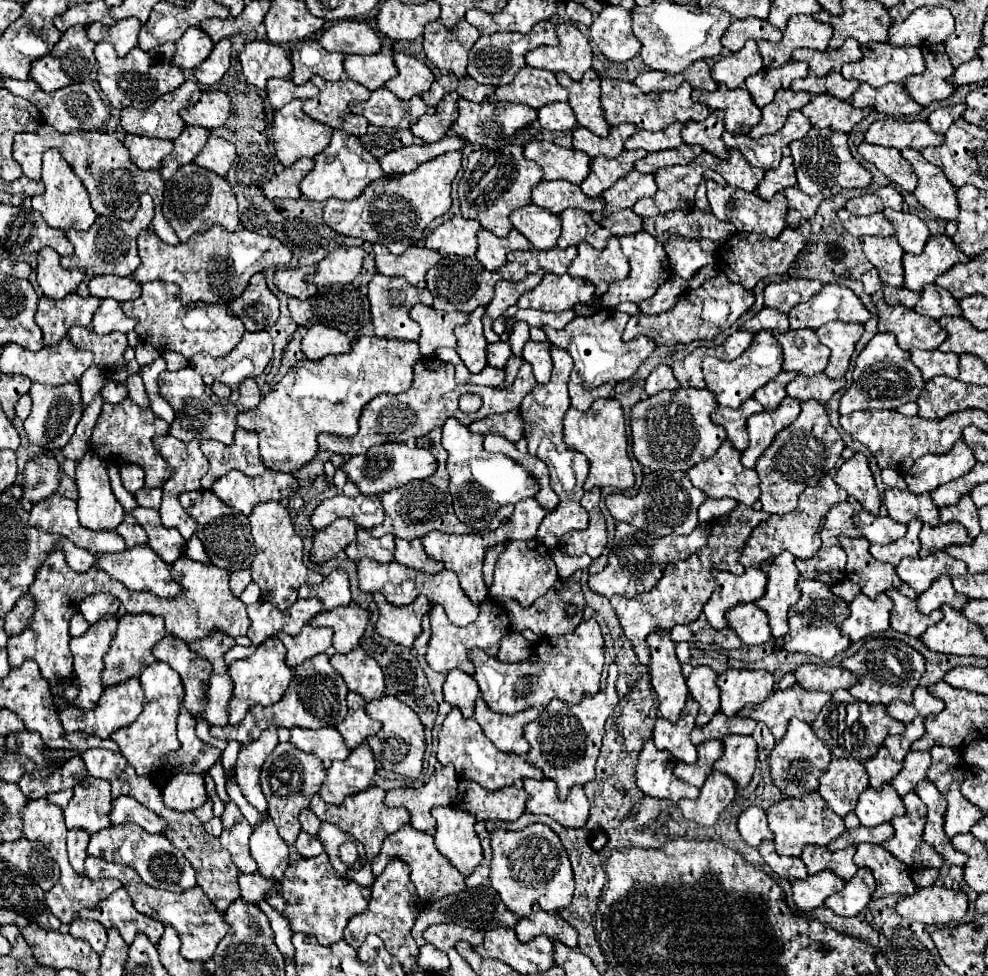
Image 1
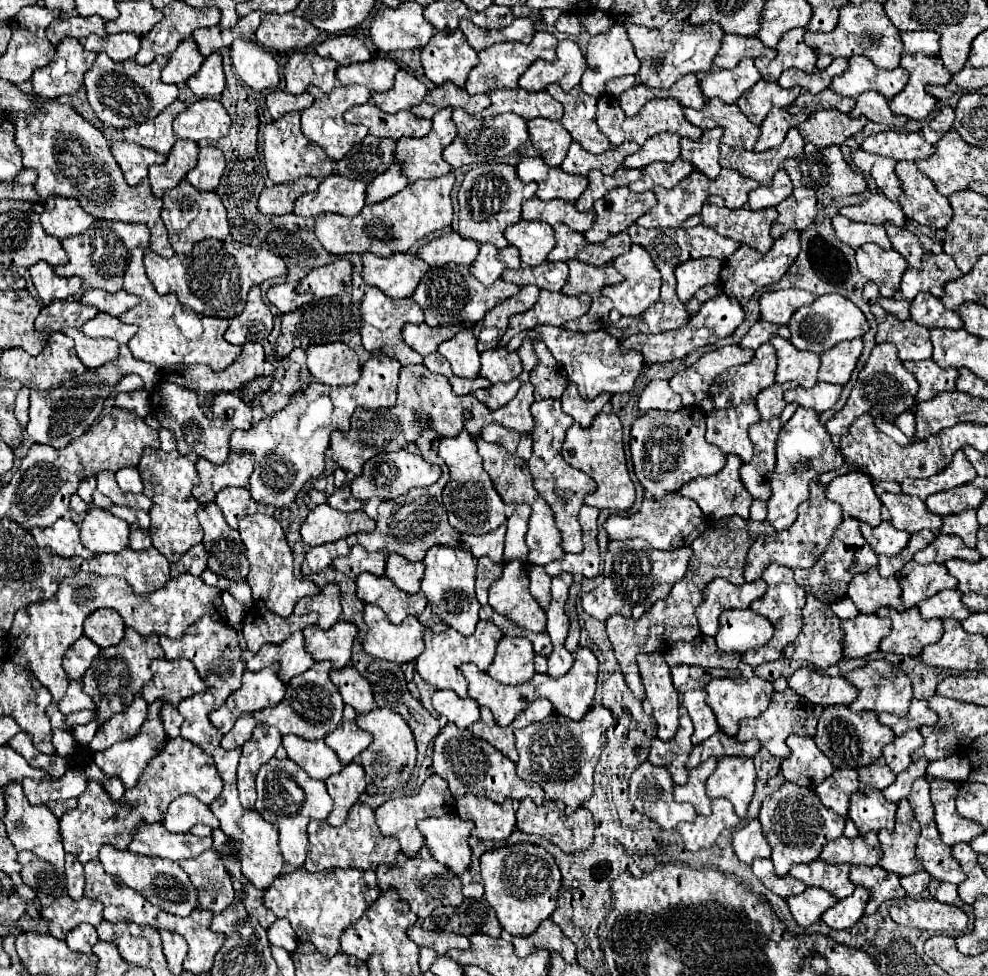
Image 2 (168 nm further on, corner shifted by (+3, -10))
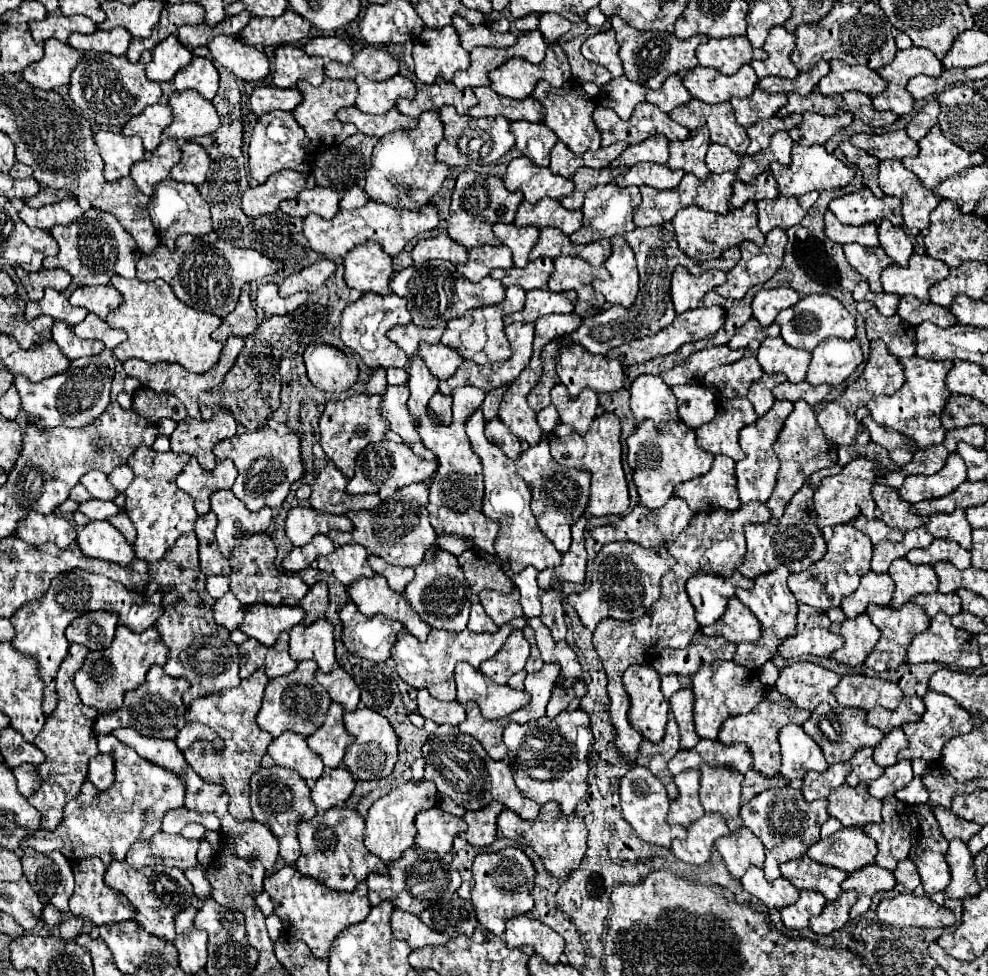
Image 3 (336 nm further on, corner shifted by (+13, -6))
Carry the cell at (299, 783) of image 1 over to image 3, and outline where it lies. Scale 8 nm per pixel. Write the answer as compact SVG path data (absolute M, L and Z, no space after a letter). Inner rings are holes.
M277 765L261 769L251 779L251 809L253 817L277 837L279 855L285 859L285 863L293 865L301 853L297 841L297 825L317 813L315 803L311 803L311 789L307 787L307 783L299 777L297 771L291 769L281 769Z

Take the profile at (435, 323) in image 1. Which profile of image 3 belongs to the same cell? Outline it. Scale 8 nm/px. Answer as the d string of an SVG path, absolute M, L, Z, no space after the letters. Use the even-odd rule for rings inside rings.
M413 323L409 325L397 325L391 331L387 331L387 337L397 343L407 355L415 355L417 347L421 341L425 343L439 343L441 341L441 327L433 327L433 329L425 329L425 327L417 327Z

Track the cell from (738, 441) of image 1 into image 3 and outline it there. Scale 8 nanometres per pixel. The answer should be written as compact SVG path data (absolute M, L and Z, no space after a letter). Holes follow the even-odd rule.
M725 399L717 405L715 419L695 431L697 445L711 455L727 455L735 461L741 461L745 453L739 447L739 431L745 425L755 423L755 419L757 415L749 399Z

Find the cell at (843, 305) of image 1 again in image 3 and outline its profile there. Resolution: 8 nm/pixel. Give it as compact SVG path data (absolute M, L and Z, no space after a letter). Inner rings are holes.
M829 295L803 297L793 307L783 309L777 315L777 323L781 327L781 337L785 339L785 343L789 343L795 349L805 349L805 351L813 351L817 343L821 343L827 337L853 339L855 335L855 319L851 317L851 313L845 311L845 307L837 299L831 299Z

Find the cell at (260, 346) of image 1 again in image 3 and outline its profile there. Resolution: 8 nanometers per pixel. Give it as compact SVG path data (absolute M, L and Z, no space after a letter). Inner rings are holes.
M231 335L231 337L225 341L225 345L223 345L221 359L217 361L217 365L215 365L213 369L209 369L207 373L201 373L201 375L183 371L183 367L177 367L177 363L175 363L175 365L173 365L173 363L157 363L157 365L151 365L151 363L145 363L145 361L141 361L141 359L129 359L129 361L125 361L125 363L123 363L123 369L125 369L125 373L127 373L129 377L139 379L139 383L141 383L143 387L153 389L153 391L157 391L157 393L171 393L171 395L175 395L175 397L185 405L185 409L189 411L189 415L193 417L193 415L199 415L199 407L197 407L197 397L199 397L199 393L221 385L223 377L229 373L229 369L233 367L233 363L235 363L239 351L243 349L243 343L245 343L243 337Z

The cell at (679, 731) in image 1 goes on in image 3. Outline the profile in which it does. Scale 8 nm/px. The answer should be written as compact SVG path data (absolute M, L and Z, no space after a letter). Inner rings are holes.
M669 717L669 723L667 723L667 731L665 731L665 737L659 741L659 743L651 743L651 741L645 741L639 745L639 755L637 755L637 765L649 769L667 789L667 795L669 799L677 799L677 785L673 783L673 777L667 769L667 763L669 759L679 751L679 731L677 731L677 723L673 717Z

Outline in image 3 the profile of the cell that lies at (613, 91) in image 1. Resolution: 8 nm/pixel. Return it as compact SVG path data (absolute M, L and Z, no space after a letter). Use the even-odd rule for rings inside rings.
M641 103L635 107L629 121L621 121L615 111L597 105L593 119L601 131L601 147L609 147L615 141L635 145L653 135L665 135L669 141L683 141L689 135L685 127L677 125L667 113L659 111L651 103Z

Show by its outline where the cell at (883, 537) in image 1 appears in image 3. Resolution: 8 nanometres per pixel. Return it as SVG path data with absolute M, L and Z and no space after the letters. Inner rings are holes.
M857 517L855 521L853 521L853 525L859 529L859 531L863 531L865 535L869 535L869 539L873 541L873 543L879 543L879 541L903 541L903 533L899 531L899 529L891 529L891 527L887 527L887 531L891 531L891 533L883 533L883 521L881 519L873 519L873 521L869 521L869 519L863 519L863 517Z

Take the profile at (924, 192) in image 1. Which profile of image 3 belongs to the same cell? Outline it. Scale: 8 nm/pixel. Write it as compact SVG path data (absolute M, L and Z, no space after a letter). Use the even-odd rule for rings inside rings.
M885 159L879 163L877 183L885 195L901 199L907 229L923 233L929 227L929 213L939 205L939 199L927 191L919 177L907 171L899 159Z

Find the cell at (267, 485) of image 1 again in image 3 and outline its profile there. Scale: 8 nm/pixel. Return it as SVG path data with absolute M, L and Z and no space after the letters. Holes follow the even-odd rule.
M215 491L215 495L211 495L211 511L217 515L215 533L225 557L229 557L231 547L241 544L241 531L267 531L271 523L269 507L251 513L247 507L243 507L243 503L239 503L239 499L235 499L235 495L231 495L231 491Z

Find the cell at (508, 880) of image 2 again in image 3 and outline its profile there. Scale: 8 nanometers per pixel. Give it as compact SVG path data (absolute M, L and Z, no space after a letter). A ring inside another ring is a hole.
M507 847L499 853L483 853L473 863L473 887L471 887L471 903L475 907L475 917L479 925L489 929L493 935L503 935L505 923L521 913L533 909L533 879L535 869L529 857L515 847Z

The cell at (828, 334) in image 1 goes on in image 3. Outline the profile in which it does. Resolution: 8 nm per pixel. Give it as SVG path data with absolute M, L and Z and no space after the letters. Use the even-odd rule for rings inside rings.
M825 339L813 349L805 381L811 385L839 385L861 365L861 361L863 353L855 339Z

